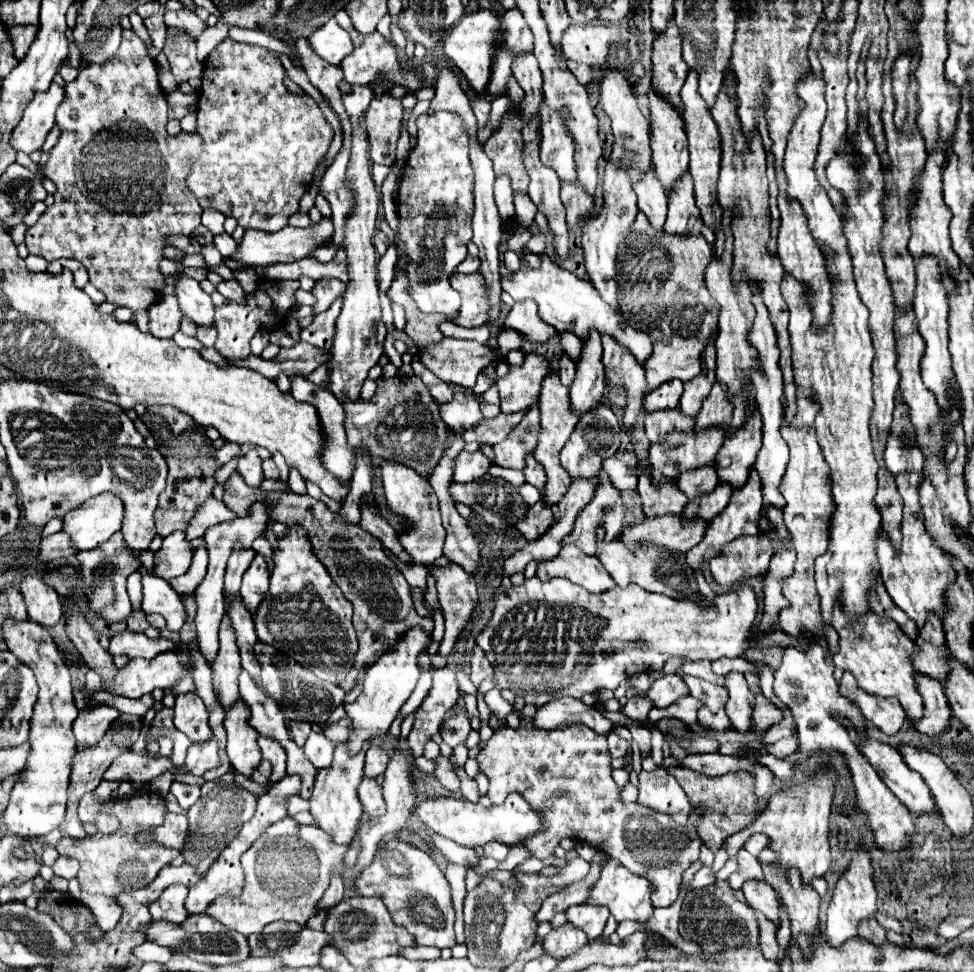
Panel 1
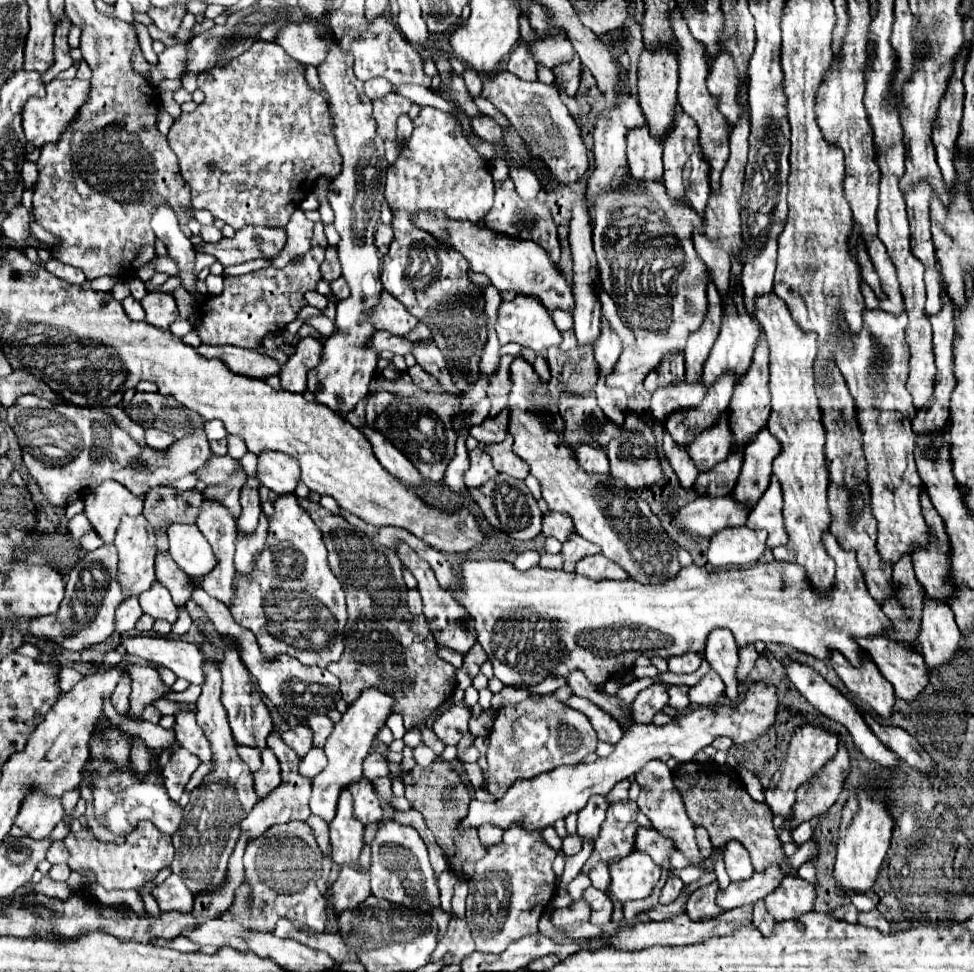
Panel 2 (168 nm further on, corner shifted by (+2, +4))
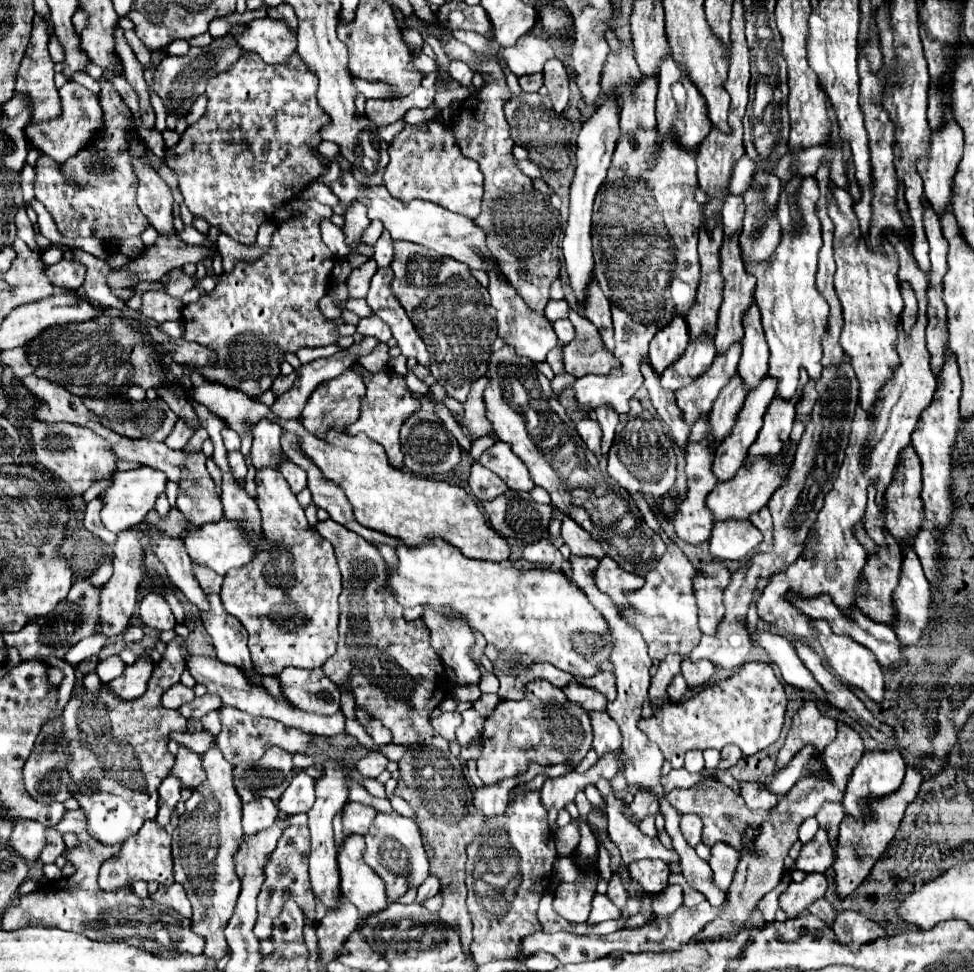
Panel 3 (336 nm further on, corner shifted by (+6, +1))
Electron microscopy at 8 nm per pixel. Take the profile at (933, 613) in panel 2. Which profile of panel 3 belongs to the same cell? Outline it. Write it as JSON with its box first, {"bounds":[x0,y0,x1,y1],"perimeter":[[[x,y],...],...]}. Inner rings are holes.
{"bounds":[894,549,934,647],"perimeter":[[[902,549],[904,551],[904,563],[902,563],[902,575],[900,575],[900,583],[894,591],[894,603],[896,603],[896,609],[898,609],[898,617],[896,617],[896,623],[894,623],[894,631],[896,631],[896,637],[898,641],[902,641],[904,647],[912,647],[912,645],[918,645],[928,621],[930,621],[930,613],[932,613],[932,605],[934,605],[934,599],[932,599],[932,591],[930,591],[930,583],[926,581],[924,573],[922,573],[922,565],[916,557],[916,553],[910,549]]]}

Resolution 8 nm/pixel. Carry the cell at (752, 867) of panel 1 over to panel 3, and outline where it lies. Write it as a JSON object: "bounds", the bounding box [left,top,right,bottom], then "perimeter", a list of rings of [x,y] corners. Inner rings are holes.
{"bounds":[710,843,740,891],"perimeter":[[[718,843],[712,847],[712,857],[710,857],[710,867],[714,871],[714,881],[718,885],[718,889],[726,891],[734,879],[736,867],[740,861],[740,853],[724,843]]]}

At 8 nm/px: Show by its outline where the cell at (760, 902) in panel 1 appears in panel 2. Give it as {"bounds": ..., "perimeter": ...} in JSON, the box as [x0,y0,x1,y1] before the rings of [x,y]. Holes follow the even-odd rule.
{"bounds":[766,876,816,922],"perimeter":[[[790,876],[784,878],[782,884],[766,896],[766,908],[768,912],[780,922],[780,920],[792,920],[798,918],[804,912],[814,910],[814,900],[816,900],[816,886],[798,878]]]}

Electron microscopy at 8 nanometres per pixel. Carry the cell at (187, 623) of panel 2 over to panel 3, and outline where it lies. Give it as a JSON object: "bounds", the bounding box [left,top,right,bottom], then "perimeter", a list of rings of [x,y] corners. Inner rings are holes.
{"bounds":[62,635,186,845],"perimeter":[[[179,635],[167,644],[162,661],[154,667],[148,689],[134,701],[118,701],[106,693],[106,685],[98,695],[82,693],[68,701],[64,709],[62,735],[68,739],[70,755],[70,793],[78,799],[88,817],[90,835],[104,845],[124,843],[138,833],[144,821],[152,821],[158,813],[158,787],[174,765],[168,751],[168,733],[186,731],[186,719],[174,709],[160,705],[160,695],[180,681],[184,671]]]}

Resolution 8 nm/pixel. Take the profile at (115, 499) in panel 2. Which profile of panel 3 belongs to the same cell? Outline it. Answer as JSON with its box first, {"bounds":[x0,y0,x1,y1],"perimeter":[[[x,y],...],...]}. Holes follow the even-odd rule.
{"bounds":[98,467,168,533],"perimeter":[[[140,467],[136,471],[114,473],[110,485],[98,495],[98,499],[102,501],[100,519],[102,519],[104,527],[112,533],[118,533],[122,529],[138,525],[142,521],[142,517],[154,507],[154,501],[156,501],[158,493],[164,491],[166,481],[168,479],[162,471],[156,471],[156,469],[150,469],[150,467]]]}

